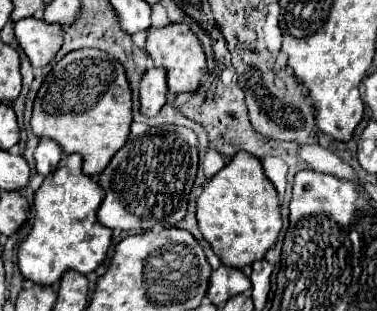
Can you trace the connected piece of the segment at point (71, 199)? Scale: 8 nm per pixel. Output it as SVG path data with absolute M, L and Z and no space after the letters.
M41 139L35 149L35 167L37 173L45 177L45 181L35 191L33 229L29 237L19 245L17 253L23 277L41 285L57 283L67 269L75 269L87 275L103 263L111 245L111 229L99 225L97 221L97 209L103 201L103 189L81 171L79 155L67 155L63 159L61 155L63 149L53 139Z

